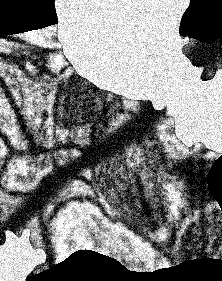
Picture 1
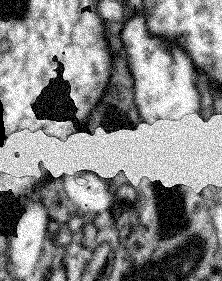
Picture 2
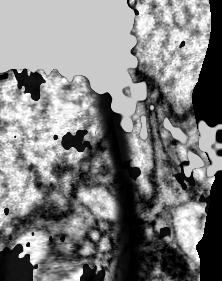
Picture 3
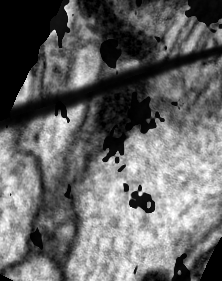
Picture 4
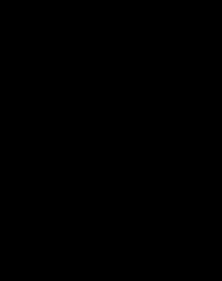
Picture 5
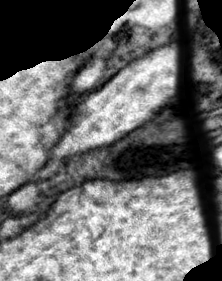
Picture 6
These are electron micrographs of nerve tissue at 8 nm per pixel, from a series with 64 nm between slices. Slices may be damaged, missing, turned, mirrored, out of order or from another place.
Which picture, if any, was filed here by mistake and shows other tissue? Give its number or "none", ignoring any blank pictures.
1

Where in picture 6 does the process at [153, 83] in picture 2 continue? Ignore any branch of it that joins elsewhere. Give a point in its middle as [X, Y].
[109, 111]

